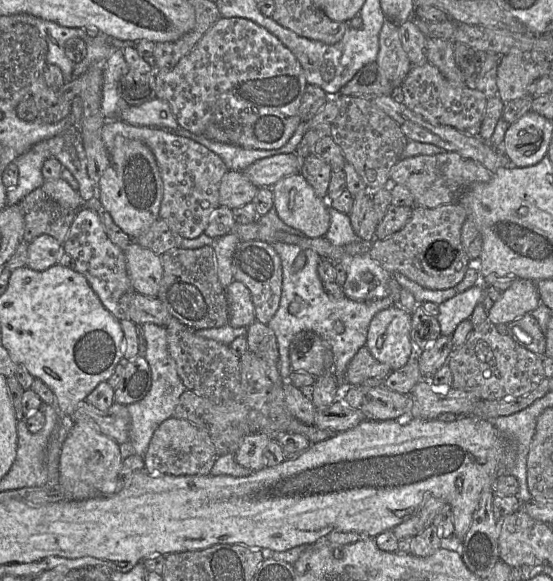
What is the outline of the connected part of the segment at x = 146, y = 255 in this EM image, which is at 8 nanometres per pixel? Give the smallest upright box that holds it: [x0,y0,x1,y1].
[123,240,163,298]

